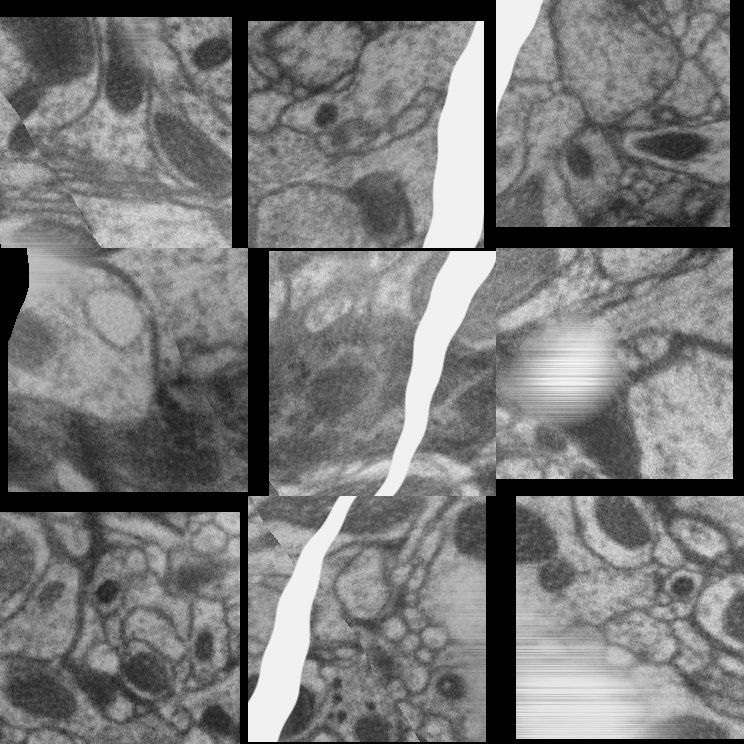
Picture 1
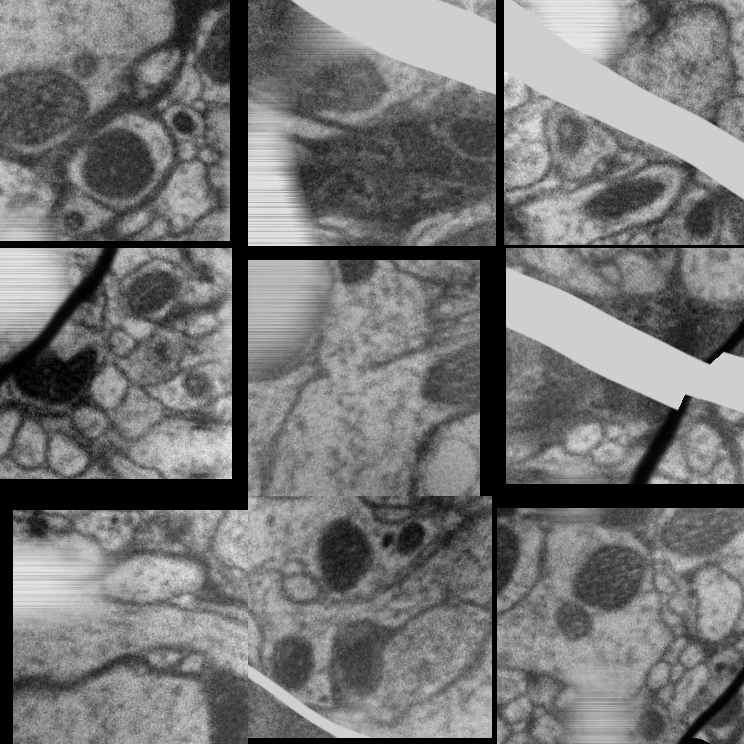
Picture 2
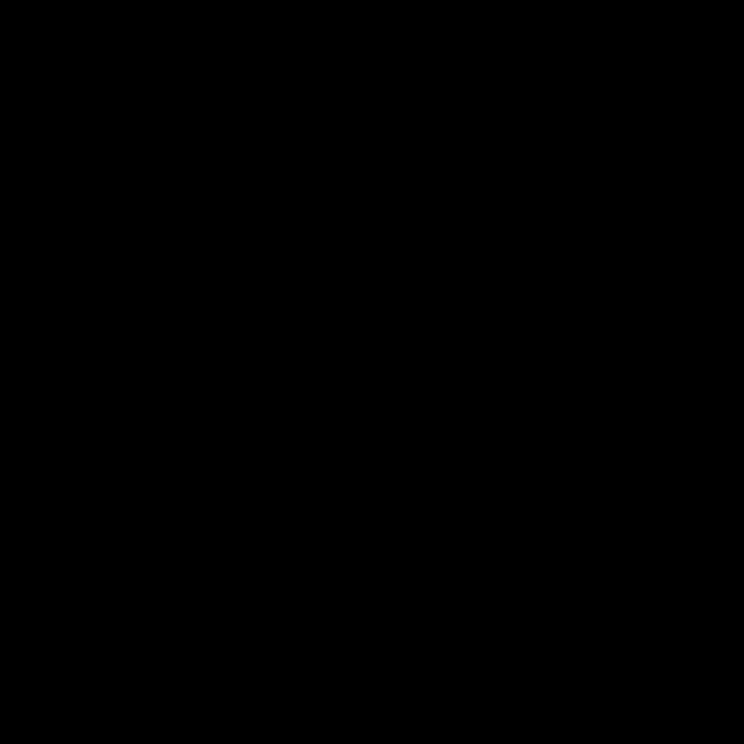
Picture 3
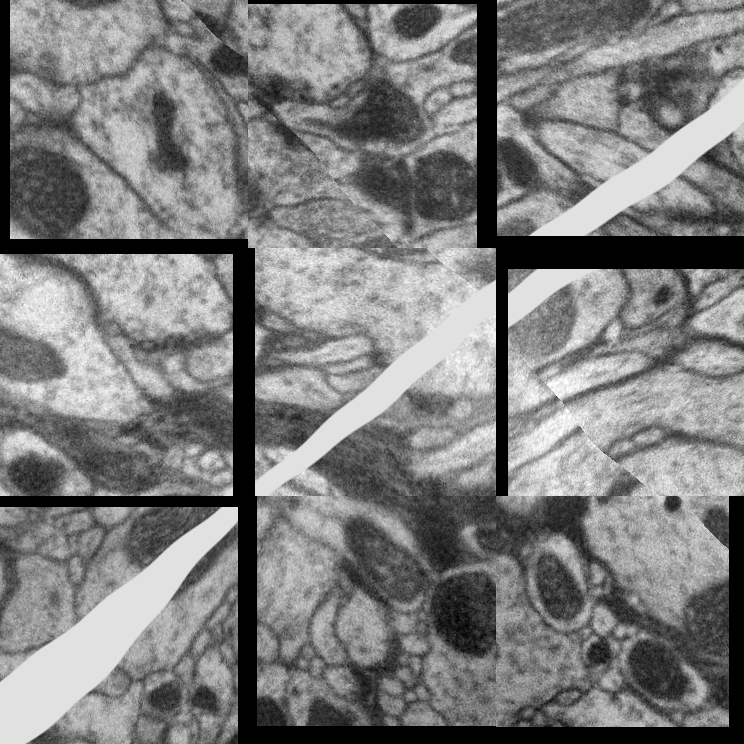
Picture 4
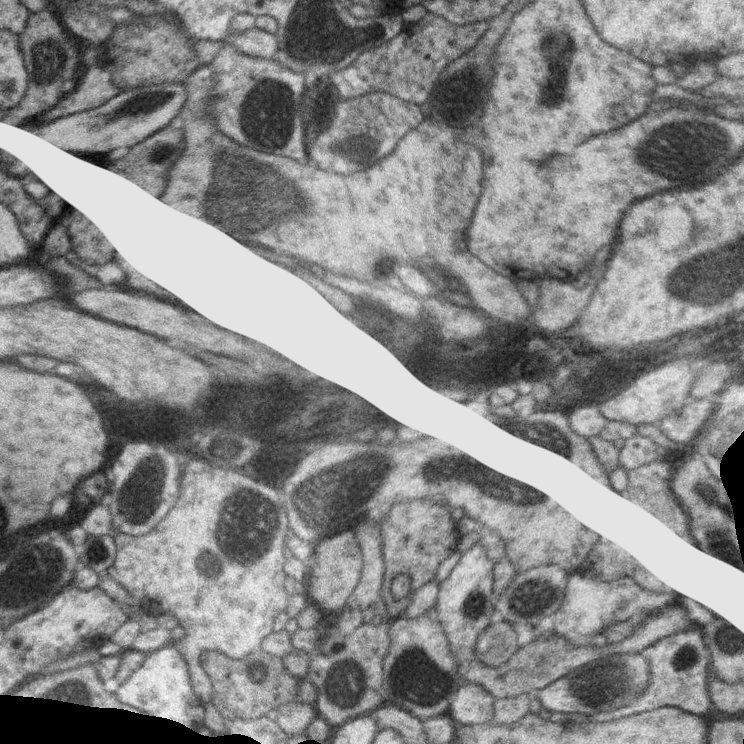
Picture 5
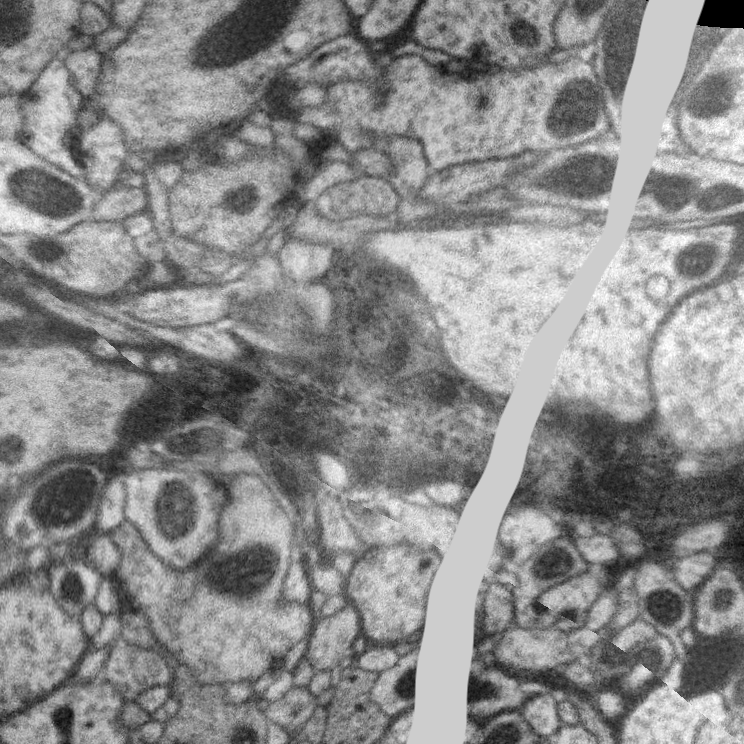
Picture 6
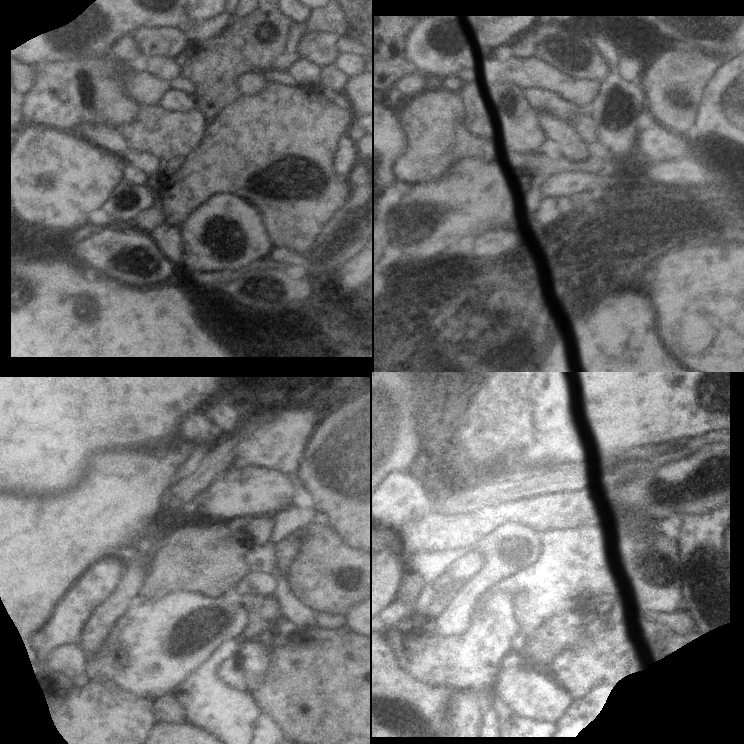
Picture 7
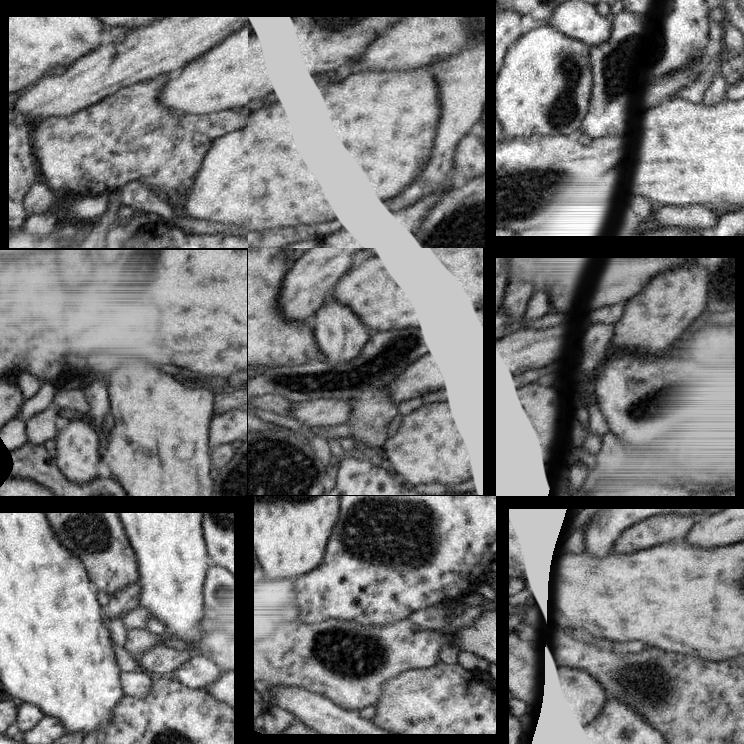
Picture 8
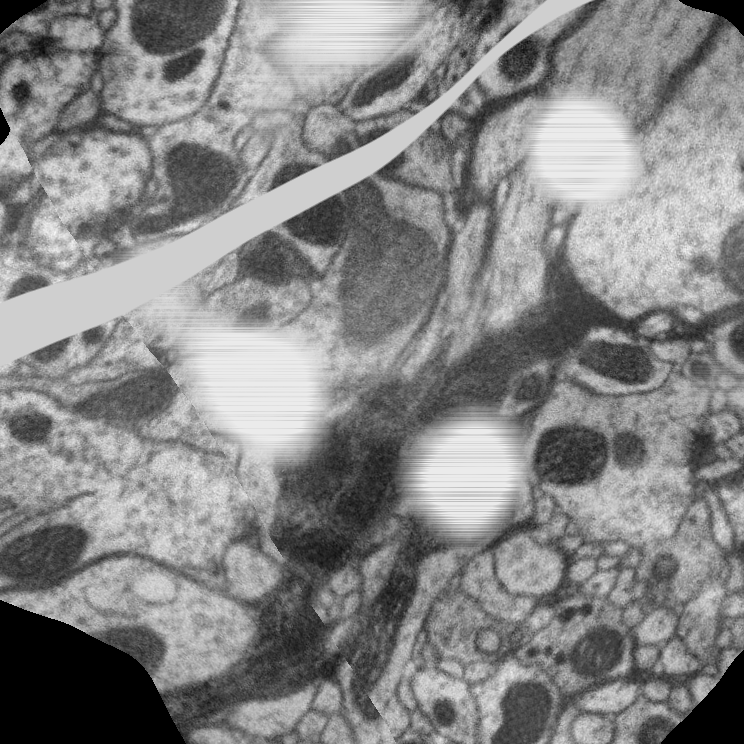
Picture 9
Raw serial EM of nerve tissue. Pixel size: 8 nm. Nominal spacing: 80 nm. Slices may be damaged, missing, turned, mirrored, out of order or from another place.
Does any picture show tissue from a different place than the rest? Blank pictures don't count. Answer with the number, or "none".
8

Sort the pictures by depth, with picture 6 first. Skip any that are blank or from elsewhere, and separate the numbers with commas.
6, 7, 1, 2, 9, 5, 4

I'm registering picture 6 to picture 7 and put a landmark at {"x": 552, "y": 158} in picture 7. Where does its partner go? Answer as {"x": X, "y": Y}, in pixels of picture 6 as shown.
{"x": 594, "y": 575}

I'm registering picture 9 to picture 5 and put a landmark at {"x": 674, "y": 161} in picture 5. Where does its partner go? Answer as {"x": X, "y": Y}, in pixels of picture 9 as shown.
{"x": 50, "y": 561}

